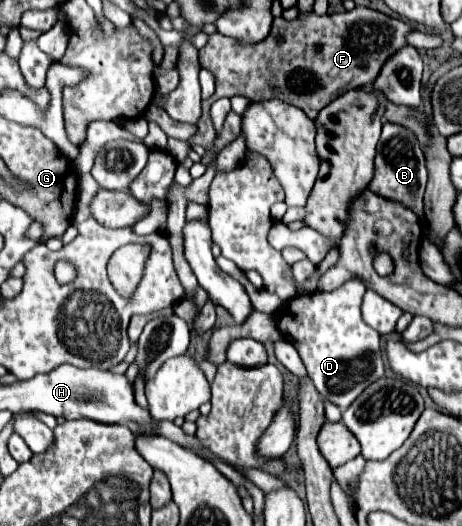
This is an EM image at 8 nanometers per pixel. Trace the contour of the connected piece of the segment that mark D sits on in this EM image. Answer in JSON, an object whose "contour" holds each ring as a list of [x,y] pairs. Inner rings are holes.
{"contour":[[[349,280],[333,292],[311,292],[307,296],[295,296],[281,304],[273,314],[279,332],[299,352],[301,362],[307,368],[319,394],[347,410],[349,404],[375,380],[383,376],[383,354],[379,334],[369,328],[361,318],[361,300],[365,294],[361,280]]]}

